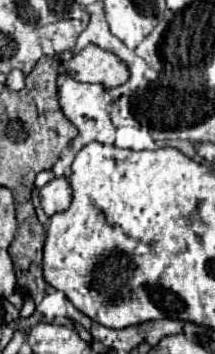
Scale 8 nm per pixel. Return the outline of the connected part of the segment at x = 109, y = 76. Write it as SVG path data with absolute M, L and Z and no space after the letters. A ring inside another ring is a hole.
M94 44L66 60L66 74L72 74L80 82L102 84L104 88L116 88L126 84L130 78L128 66L112 52L102 50Z

